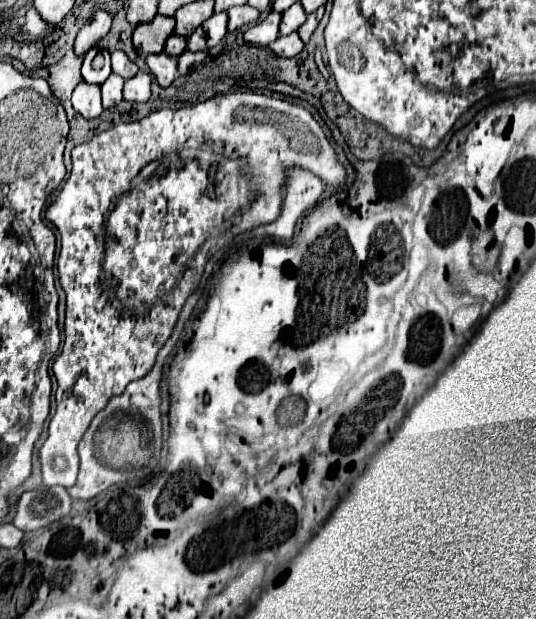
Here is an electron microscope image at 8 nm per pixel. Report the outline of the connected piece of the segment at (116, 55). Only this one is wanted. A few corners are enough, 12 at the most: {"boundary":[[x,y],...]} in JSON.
{"boundary":[[124,51],[112,53],[112,71],[122,79],[138,73]]}

